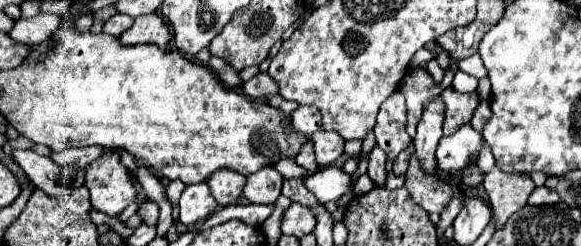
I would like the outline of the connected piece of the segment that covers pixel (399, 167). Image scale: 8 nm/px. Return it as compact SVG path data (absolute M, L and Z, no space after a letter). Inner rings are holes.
M414 147L402 151L402 153L394 159L394 175L404 175L404 173L406 173L406 169L408 169L408 159L410 159L412 151L414 151Z

